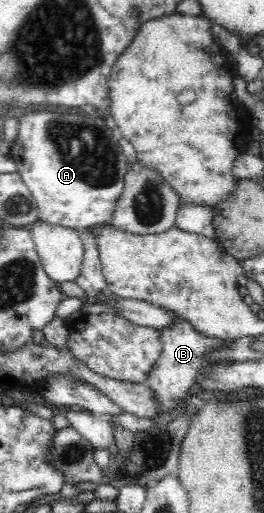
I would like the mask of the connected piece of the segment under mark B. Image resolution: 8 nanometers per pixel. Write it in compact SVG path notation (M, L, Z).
M177 319L177 323L169 329L163 329L161 333L161 342L163 342L163 351L158 361L152 367L151 372L147 373L146 385L155 396L157 402L157 417L161 415L173 415L181 412L179 400L184 400L191 392L191 385L195 379L195 373L209 366L204 358L216 348L229 346L232 341L221 341L217 338L209 338L200 335L185 319Z

